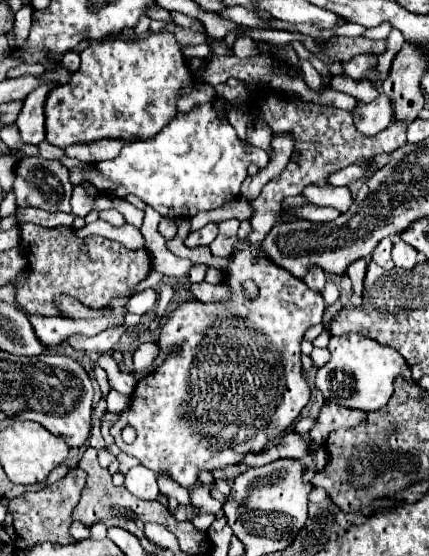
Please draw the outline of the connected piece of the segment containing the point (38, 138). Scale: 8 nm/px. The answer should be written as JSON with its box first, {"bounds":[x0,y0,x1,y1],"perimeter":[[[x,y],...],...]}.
{"bounds":[17,85,51,143],"perimeter":[[[51,85],[37,87],[27,95],[23,101],[23,109],[17,117],[17,127],[21,133],[23,143],[41,143],[45,139],[45,115],[43,115],[43,103],[49,93]]]}

